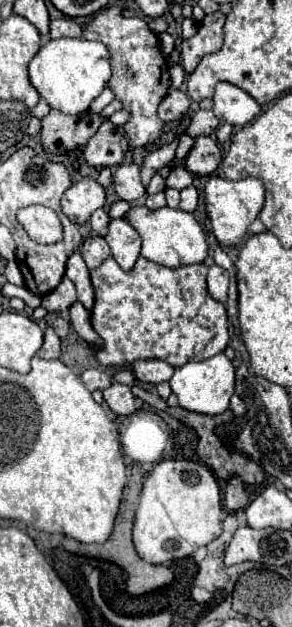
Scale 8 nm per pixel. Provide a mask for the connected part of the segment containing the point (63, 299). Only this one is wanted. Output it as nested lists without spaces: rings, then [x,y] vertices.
[[[66,276],[62,278],[62,282],[46,296],[42,296],[42,306],[48,310],[48,312],[62,312],[62,310],[68,310],[70,304],[74,304],[78,298],[76,298],[76,288],[72,284],[72,280],[68,280]]]

